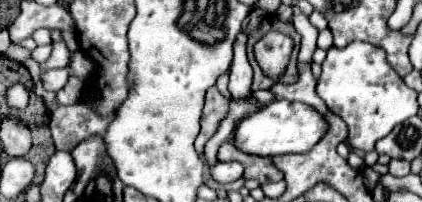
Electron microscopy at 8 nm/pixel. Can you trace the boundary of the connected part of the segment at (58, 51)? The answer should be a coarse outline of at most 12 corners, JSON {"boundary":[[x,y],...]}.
{"boundary":[[54,42],[52,56],[40,64],[40,76],[50,68],[68,68],[70,52]]}

